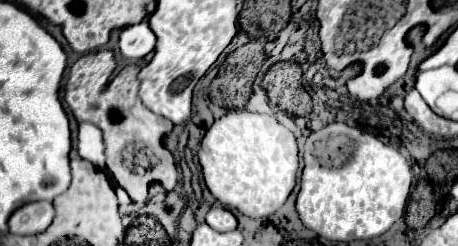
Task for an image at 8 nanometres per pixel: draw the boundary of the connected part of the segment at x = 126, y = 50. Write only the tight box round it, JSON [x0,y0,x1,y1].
[120,21,156,59]

